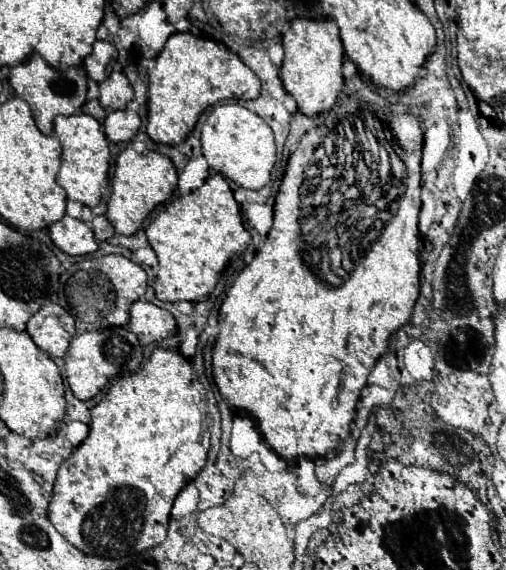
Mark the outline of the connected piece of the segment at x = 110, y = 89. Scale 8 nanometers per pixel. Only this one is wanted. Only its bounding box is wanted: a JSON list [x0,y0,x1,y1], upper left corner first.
[100,71,134,109]

